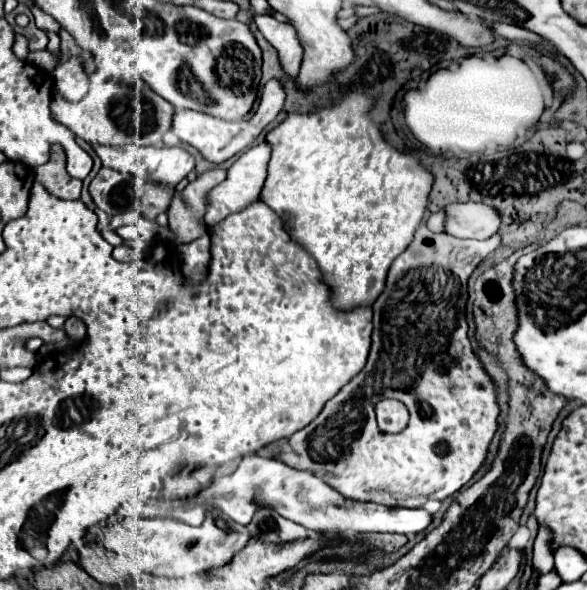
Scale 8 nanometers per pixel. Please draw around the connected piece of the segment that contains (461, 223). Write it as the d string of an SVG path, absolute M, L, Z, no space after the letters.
M454 202L444 206L444 232L457 238L483 240L496 234L500 218L490 208L460 208L484 206L476 202Z

